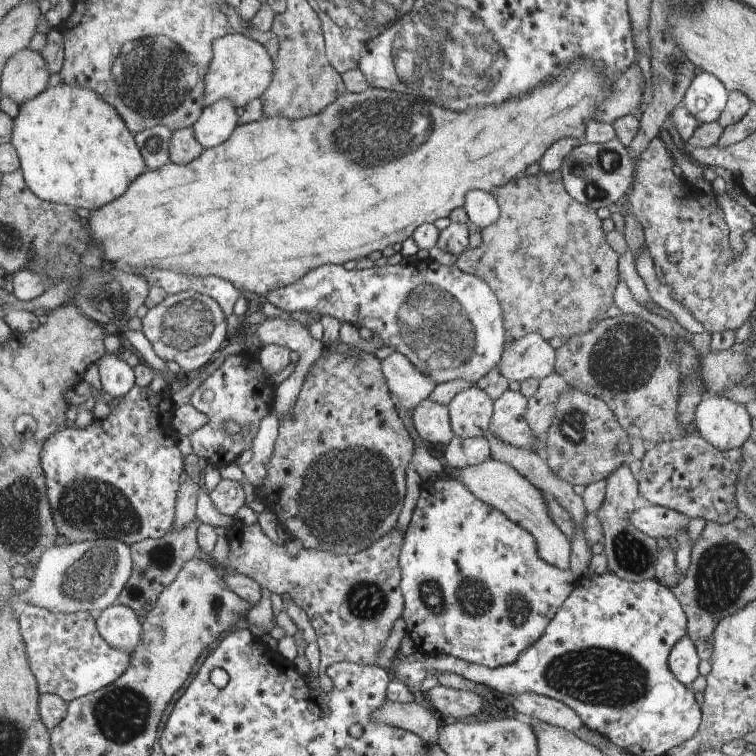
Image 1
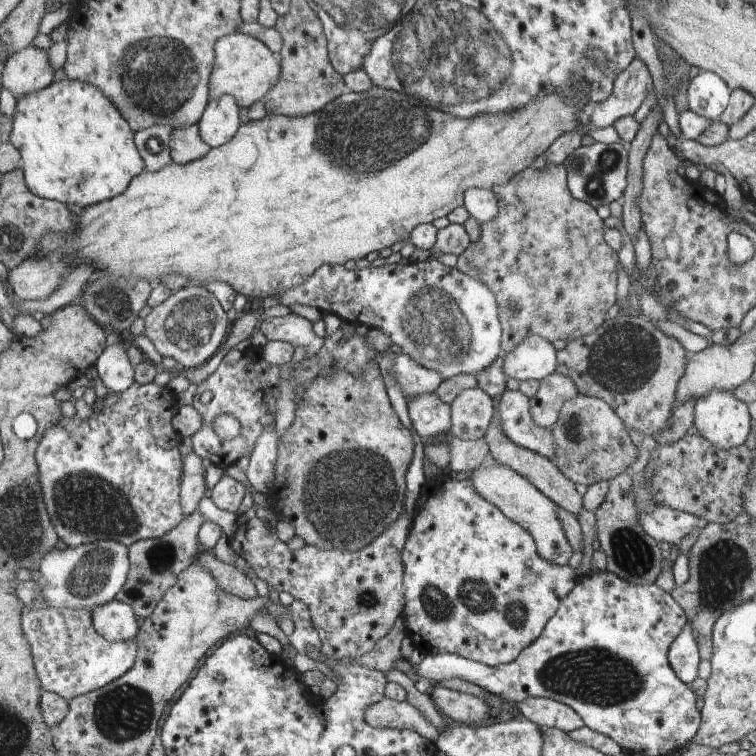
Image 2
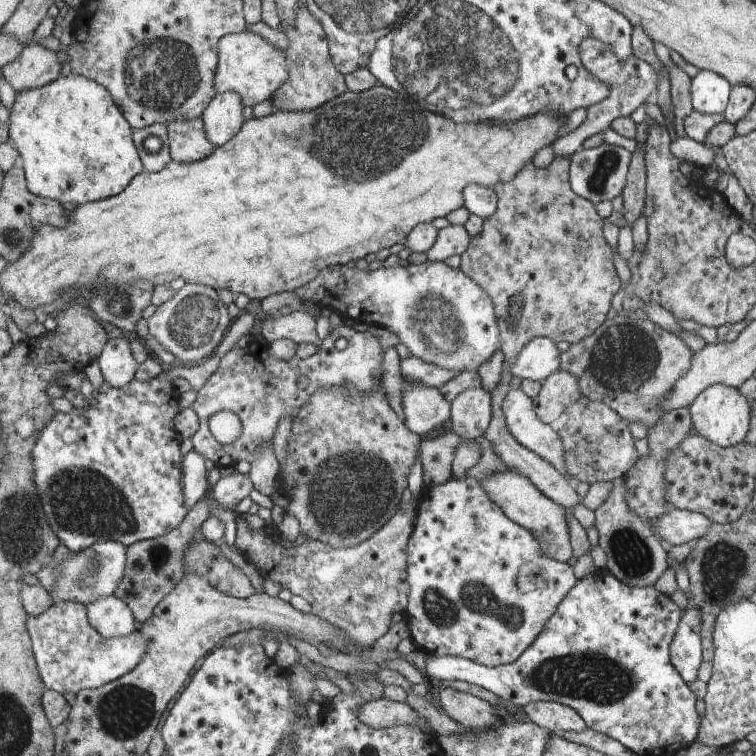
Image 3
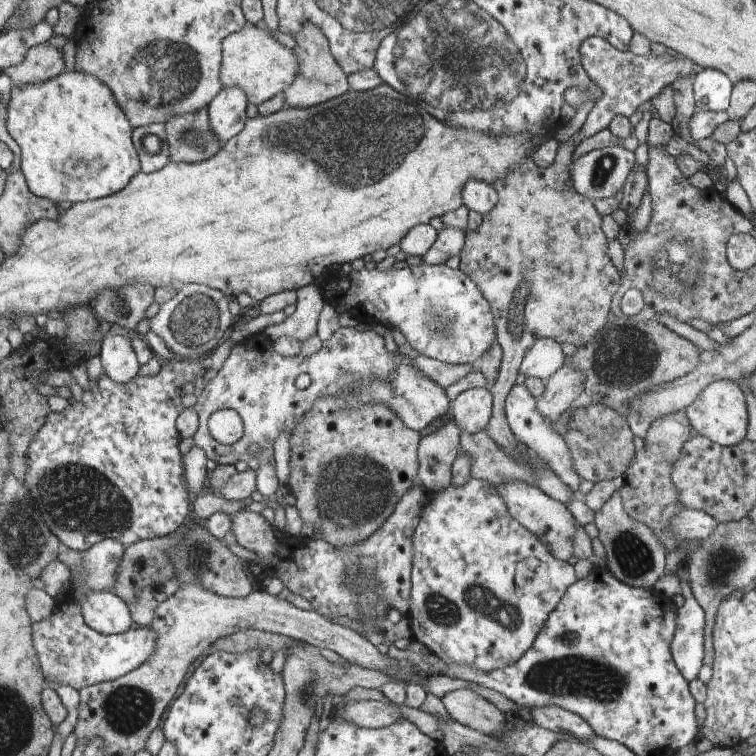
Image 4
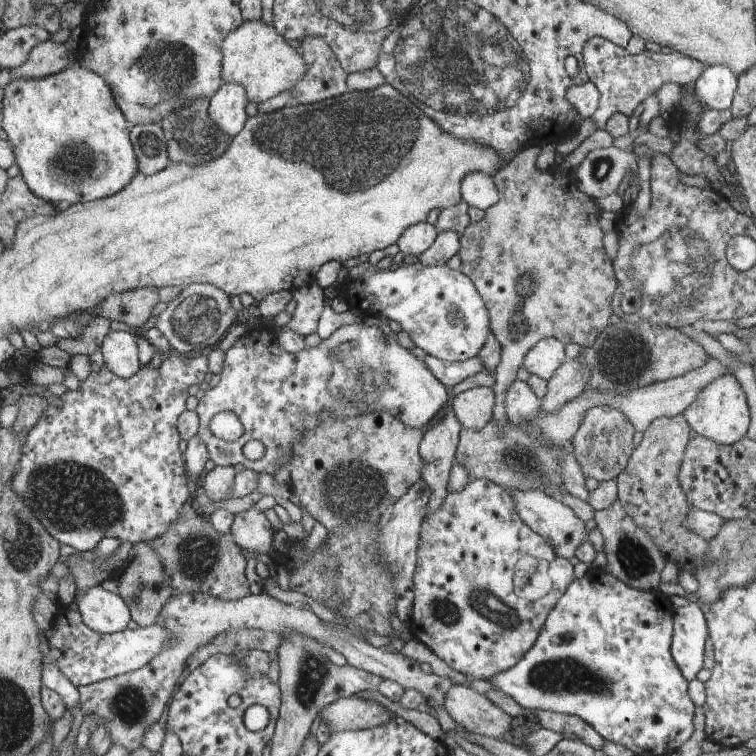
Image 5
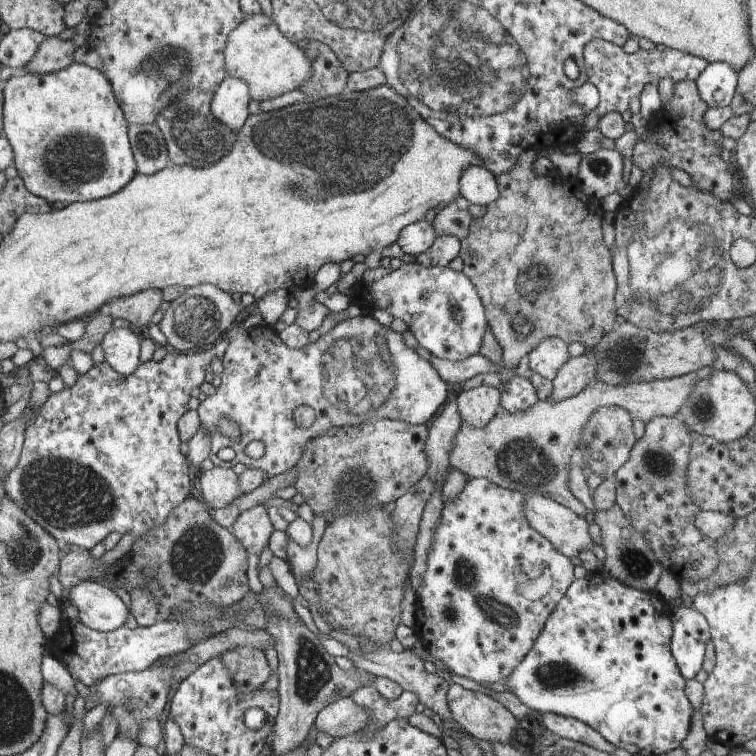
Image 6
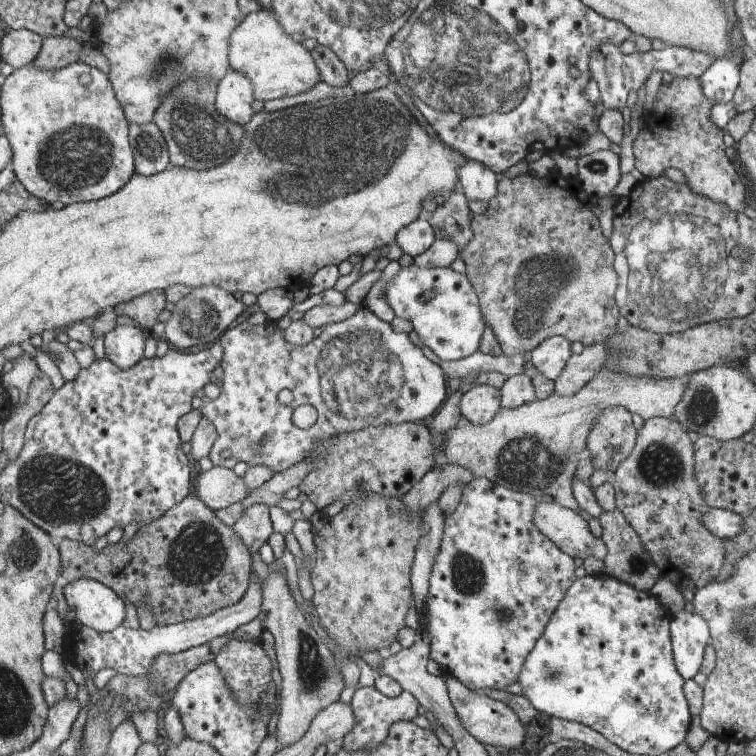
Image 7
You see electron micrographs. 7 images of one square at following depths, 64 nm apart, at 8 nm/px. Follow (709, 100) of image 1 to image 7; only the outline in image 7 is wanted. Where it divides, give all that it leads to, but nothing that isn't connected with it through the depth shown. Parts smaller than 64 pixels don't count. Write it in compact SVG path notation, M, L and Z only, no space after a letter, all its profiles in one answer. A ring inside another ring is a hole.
M733 58L714 60L700 76L703 94L714 104L733 100L740 81L740 62Z

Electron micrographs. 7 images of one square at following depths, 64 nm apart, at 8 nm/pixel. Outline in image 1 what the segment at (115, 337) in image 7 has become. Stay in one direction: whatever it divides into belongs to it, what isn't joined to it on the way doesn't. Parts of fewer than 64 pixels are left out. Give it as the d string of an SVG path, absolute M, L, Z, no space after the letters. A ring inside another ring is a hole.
M119 352L108 353L97 361L101 385L107 398L122 398L135 385L134 369L121 359Z

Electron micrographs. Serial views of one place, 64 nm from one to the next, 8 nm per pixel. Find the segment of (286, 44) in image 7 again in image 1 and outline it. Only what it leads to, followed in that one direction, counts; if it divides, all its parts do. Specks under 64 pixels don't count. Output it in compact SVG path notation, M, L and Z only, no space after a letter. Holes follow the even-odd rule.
M229 32L214 42L214 58L205 77L204 105L210 106L216 100L228 98L232 104L246 107L256 98L261 98L271 86L275 76L275 60L262 43L242 33Z

